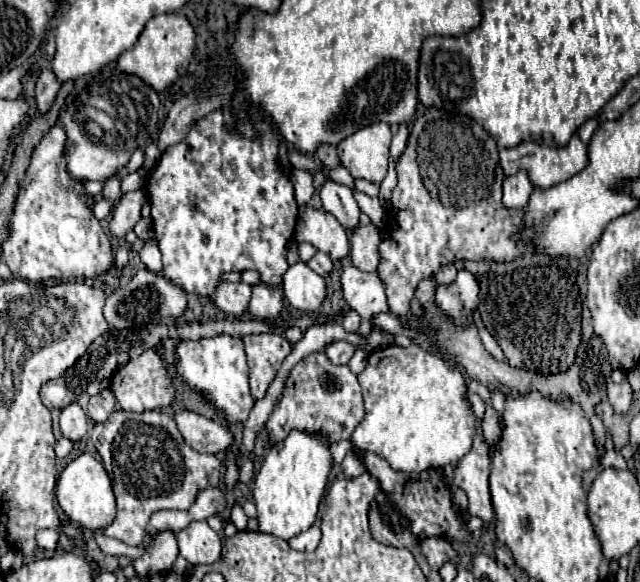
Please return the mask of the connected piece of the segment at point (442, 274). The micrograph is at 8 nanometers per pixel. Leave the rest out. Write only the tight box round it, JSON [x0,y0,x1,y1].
[432,263,456,283]

